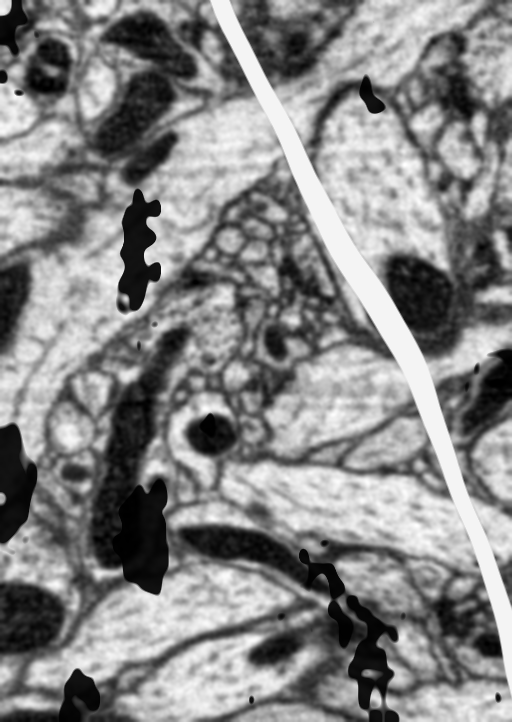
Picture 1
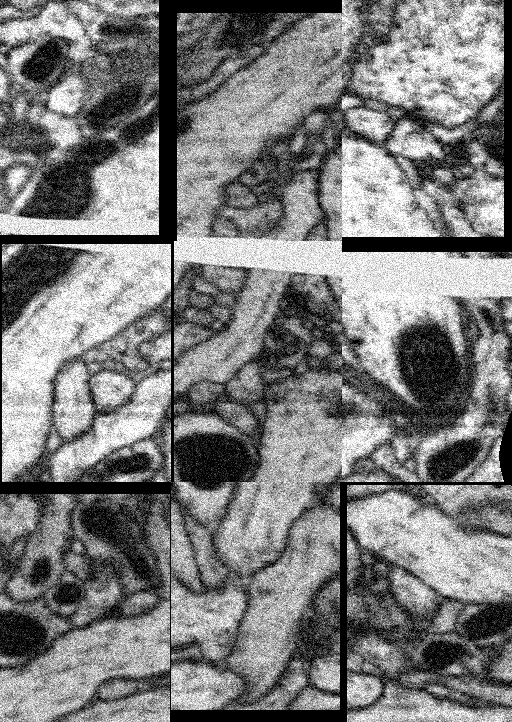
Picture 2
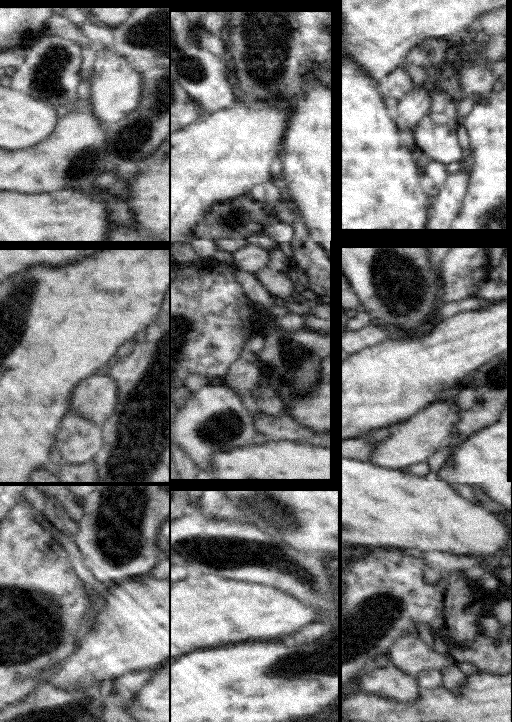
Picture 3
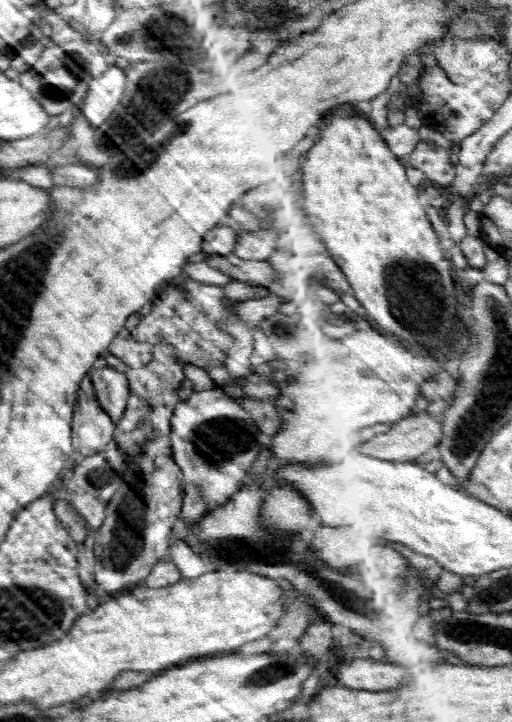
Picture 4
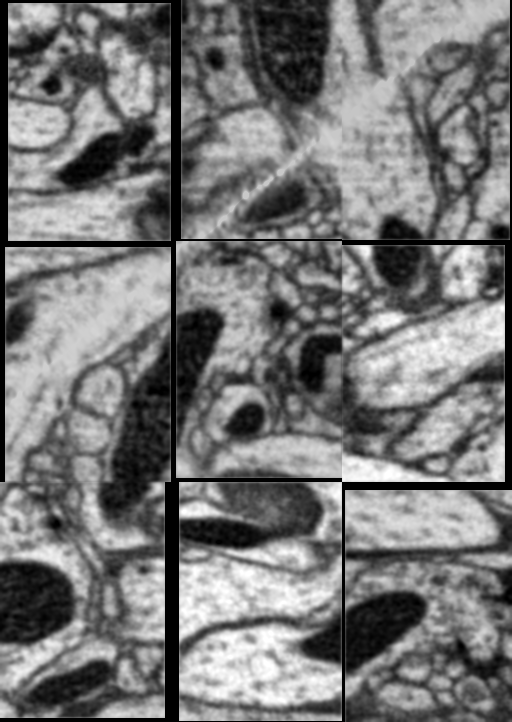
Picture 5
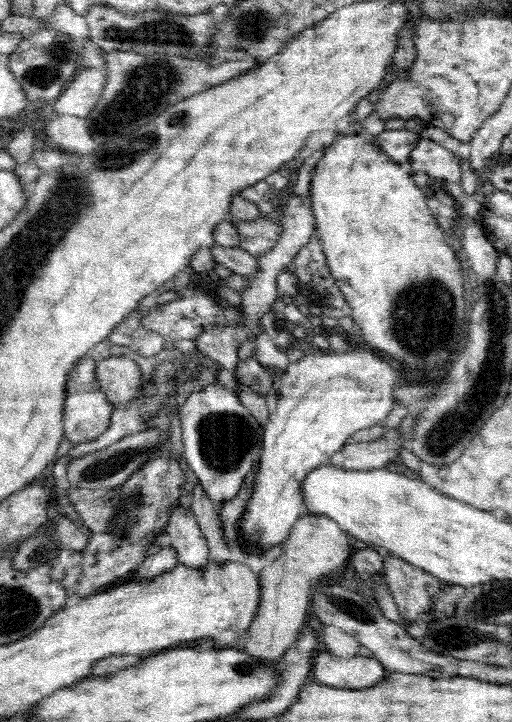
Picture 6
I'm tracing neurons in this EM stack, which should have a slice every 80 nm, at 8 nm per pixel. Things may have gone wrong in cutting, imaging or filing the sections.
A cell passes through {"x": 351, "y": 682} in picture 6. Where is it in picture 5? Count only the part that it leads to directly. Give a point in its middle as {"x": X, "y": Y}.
{"x": 412, "y": 697}

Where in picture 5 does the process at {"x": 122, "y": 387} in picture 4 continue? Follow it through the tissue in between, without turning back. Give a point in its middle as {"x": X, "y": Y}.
{"x": 103, "y": 390}

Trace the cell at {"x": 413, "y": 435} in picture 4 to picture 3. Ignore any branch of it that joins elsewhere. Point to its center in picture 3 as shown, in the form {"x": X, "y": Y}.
{"x": 415, "y": 440}

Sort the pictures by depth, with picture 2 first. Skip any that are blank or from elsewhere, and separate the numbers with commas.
2, 6, 4, 1, 3, 5

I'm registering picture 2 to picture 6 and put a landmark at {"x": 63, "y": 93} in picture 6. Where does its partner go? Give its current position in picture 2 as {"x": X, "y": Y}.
{"x": 58, "y": 87}

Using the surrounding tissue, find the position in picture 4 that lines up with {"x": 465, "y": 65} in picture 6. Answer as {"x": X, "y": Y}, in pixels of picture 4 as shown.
{"x": 459, "y": 75}

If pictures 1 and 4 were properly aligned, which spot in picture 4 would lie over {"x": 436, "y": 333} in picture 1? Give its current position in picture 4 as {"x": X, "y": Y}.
{"x": 429, "y": 320}

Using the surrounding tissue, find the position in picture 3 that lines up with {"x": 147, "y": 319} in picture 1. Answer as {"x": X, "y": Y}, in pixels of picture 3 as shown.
{"x": 149, "y": 324}

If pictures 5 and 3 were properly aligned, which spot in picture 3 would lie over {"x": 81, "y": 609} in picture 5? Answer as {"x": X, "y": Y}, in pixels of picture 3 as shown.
{"x": 75, "y": 635}

